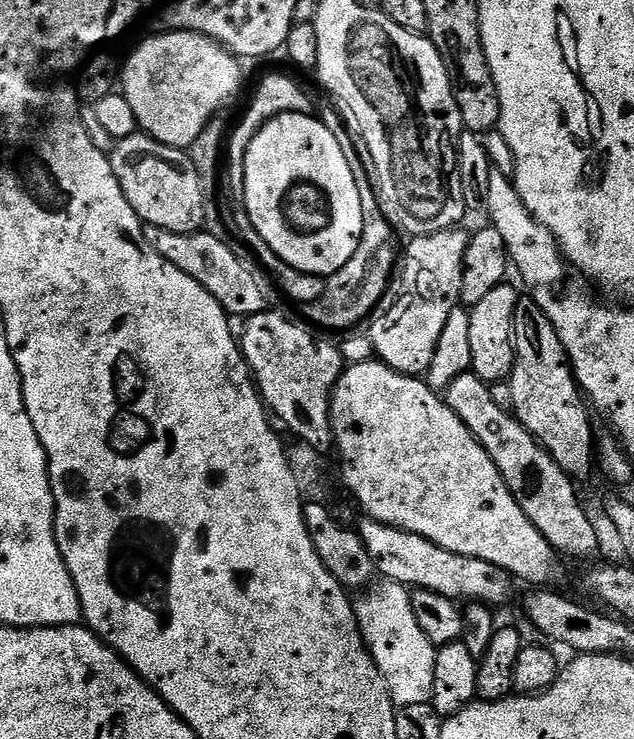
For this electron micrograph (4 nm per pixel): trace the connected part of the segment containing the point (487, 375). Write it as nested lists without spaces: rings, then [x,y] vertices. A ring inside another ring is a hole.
[[[505,282],[494,286],[482,302],[470,308],[470,362],[472,370],[478,378],[482,378],[490,386],[503,384],[511,377],[512,368],[516,365],[516,307],[521,300],[521,293],[516,293]]]

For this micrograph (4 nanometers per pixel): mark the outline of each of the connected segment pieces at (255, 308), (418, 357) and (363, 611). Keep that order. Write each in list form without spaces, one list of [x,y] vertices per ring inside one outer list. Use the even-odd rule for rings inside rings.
[[[144,224],[144,240],[153,252],[166,258],[182,274],[190,274],[198,286],[205,288],[217,302],[224,307],[229,317],[247,318],[265,311],[264,288],[260,280],[240,261],[240,256],[224,240],[219,240],[216,234],[208,230],[178,234],[174,230],[162,230],[153,224]]]
[[[461,230],[435,232],[429,236],[417,236],[411,241],[408,253],[403,253],[404,273],[396,284],[396,301],[377,318],[372,329],[366,335],[373,342],[375,359],[390,366],[395,372],[407,376],[423,377],[430,366],[430,358],[434,358],[434,350],[438,350],[438,338],[442,338],[442,329],[446,327],[446,318],[450,318],[450,310],[460,304],[462,290],[462,274],[464,273],[464,256],[468,252],[469,233]]]
[[[381,579],[361,591],[359,596],[360,601],[357,599],[354,604],[356,621],[364,645],[368,647],[386,682],[388,693],[392,695],[392,703],[397,706],[429,703],[437,645],[432,644],[426,634],[422,634],[422,626],[418,626],[418,618],[414,618],[411,591],[398,582]]]

